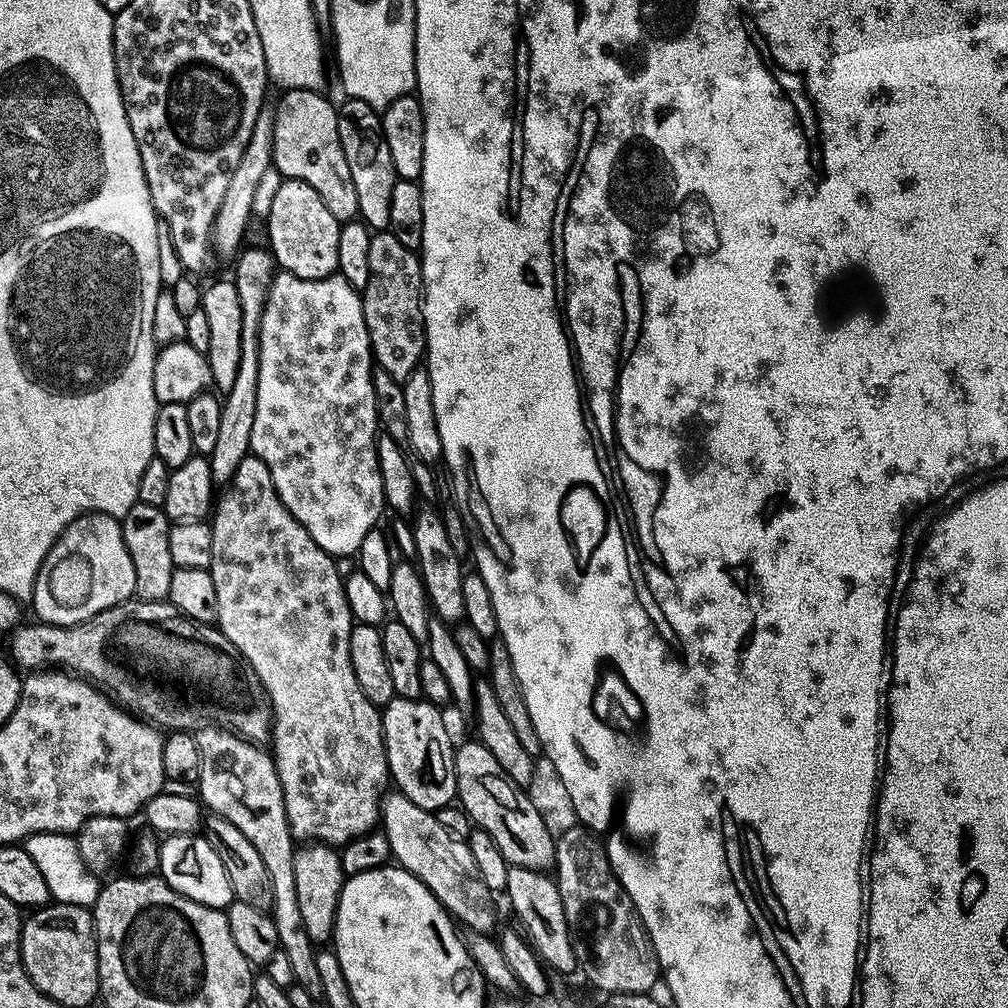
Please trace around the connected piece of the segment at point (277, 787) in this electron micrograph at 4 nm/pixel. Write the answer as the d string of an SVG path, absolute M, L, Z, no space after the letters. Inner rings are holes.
M216 727L220 728L204 728L201 732L195 733L198 750L202 750L202 774L198 785L199 799L209 813L234 822L234 826L238 826L238 830L242 830L242 834L246 834L246 838L250 838L254 850L258 850L258 854L262 854L262 862L266 862L266 870L272 883L270 904L273 904L273 908L270 908L270 915L276 921L276 929L280 939L279 951L286 954L290 966L293 967L294 982L302 986L304 990L309 991L314 1002L321 1001L324 997L324 991L322 990L322 978L319 977L317 971L316 948L311 938L306 934L302 914L298 911L298 890L294 890L294 837L288 828L284 795L282 794L280 779L276 773L276 761L265 749L264 752L260 749L263 747L259 743L245 740L243 736L236 735L227 727ZM296 952L304 952L305 958L308 959L308 973L305 976L304 968Z

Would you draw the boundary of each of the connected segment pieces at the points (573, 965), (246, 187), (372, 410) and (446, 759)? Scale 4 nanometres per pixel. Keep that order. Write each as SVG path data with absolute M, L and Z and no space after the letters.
M509 867L507 896L520 919L519 927L526 933L540 960L562 973L575 973L578 968L578 955L576 956L576 948L572 945L573 937L568 931L566 914L562 910L562 894L555 879L544 870Z
M260 111L254 122L254 130L250 134L250 142L246 142L246 150L242 150L242 158L238 161L238 166L234 166L234 174L230 174L230 186L226 186L226 195L222 198L222 206L219 207L215 216L215 226L212 228L212 245L219 257L222 255L232 258L239 253L248 222L251 222L253 217L254 192L264 173L273 167L272 118L271 111Z
M280 270L275 273L269 286L268 296L261 314L260 349L258 350L258 388L257 409L254 415L251 455L257 456L270 470L270 478L278 490L278 498L294 514L296 521L301 524L322 546L322 550L329 552L334 558L342 556L355 557L359 553L362 542L368 532L377 527L380 511L385 511L384 491L382 490L382 474L378 470L378 450L376 437L381 431L380 420L376 416L376 399L374 398L374 357L370 334L366 330L364 317L364 302L361 293L346 278L333 274L326 278L298 278L294 274Z
M396 696L389 704L383 705L384 749L388 759L388 770L393 785L397 784L399 795L410 798L414 806L422 806L428 812L449 807L457 799L456 795L456 758L454 743L448 728L444 725L444 716L439 707L428 700L407 700Z

